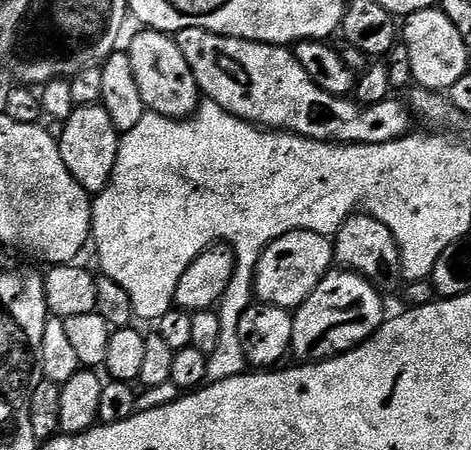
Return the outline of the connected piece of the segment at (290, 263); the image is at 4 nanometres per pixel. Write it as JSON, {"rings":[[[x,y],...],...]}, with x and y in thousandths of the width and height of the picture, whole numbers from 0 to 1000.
{"rings":[[[620,513],[592,527],[575,544],[567,544],[567,553],[550,571],[550,589],[537,618],[537,653],[556,673],[628,687],[643,669],[652,669],[652,660],[660,660],[669,633],[677,633],[677,624],[686,624],[686,616],[703,600],[709,584],[707,542],[692,524],[658,513]]]}

